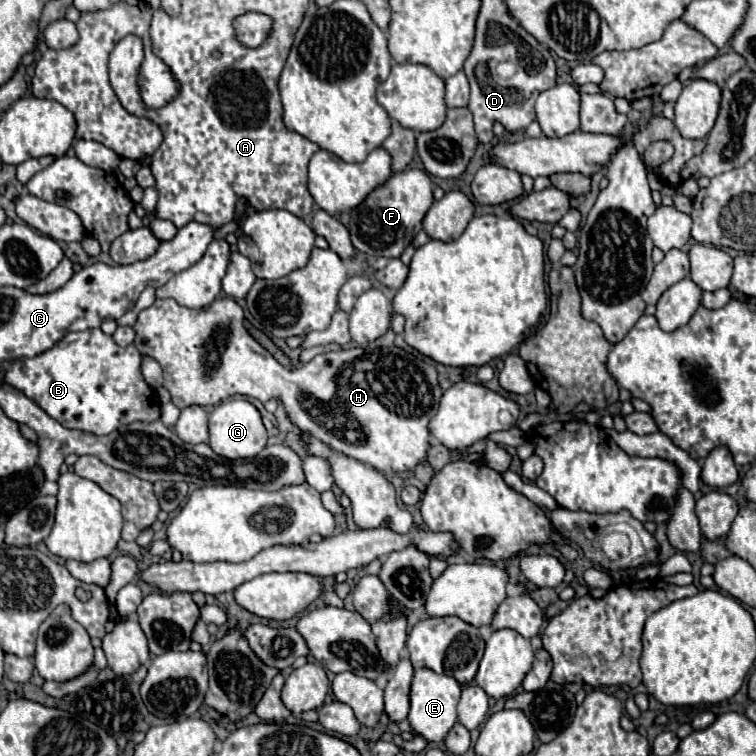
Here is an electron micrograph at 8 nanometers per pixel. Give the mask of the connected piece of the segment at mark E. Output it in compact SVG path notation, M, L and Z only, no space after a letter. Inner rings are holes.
M416 669L412 679L412 693L410 693L410 713L408 721L414 733L422 735L426 741L440 743L448 737L450 729L456 725L456 705L460 699L460 683L454 677L438 675L430 669Z

